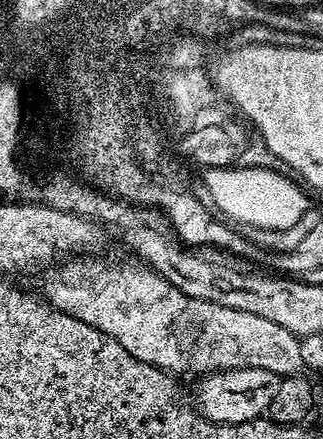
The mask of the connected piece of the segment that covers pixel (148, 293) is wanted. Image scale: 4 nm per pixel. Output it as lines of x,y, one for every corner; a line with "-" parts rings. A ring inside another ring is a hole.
87,253
81,257
67,258
57,269
47,270
41,294
56,309
100,329
124,345
132,357
167,373
191,371
194,377
201,377
211,371
232,369
268,369
285,377
303,370
304,364
300,357
302,339
284,329
284,325
276,325
276,321
268,321
268,317
260,317
256,313
244,313
240,309
228,309
212,301
188,297
149,266
109,263
106,259
98,258
102,257

